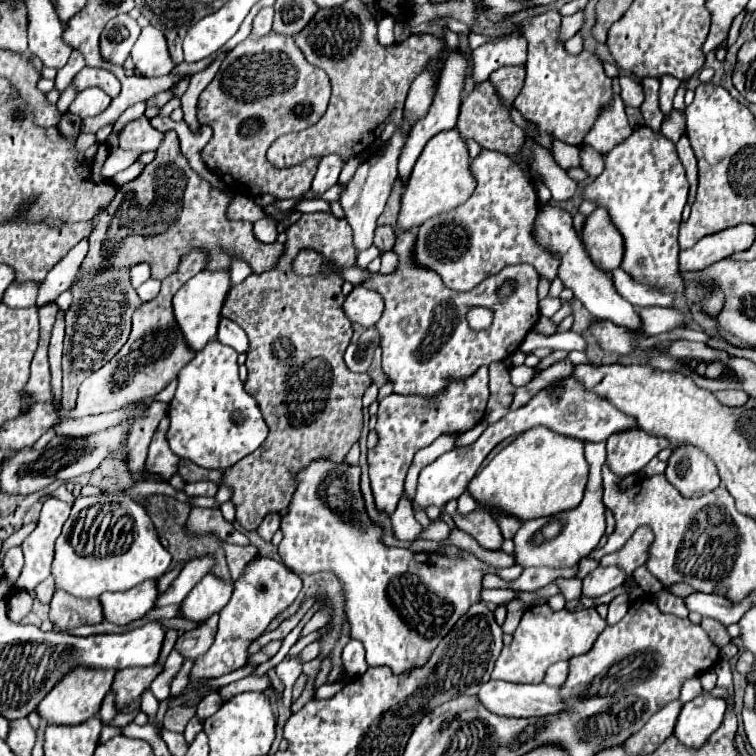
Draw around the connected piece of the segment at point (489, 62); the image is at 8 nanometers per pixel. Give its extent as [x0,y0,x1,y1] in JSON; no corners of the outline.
[473,33,527,81]

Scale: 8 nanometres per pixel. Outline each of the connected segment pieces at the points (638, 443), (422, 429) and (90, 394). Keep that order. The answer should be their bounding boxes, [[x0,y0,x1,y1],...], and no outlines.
[[607,427,669,477],[369,367,489,515],[59,251,205,417]]

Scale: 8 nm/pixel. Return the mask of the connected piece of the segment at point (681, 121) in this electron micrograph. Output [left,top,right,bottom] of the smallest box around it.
[661,109,685,143]

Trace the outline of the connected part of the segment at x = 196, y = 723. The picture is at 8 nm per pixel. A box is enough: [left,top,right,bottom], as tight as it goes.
[185,717,203,743]

